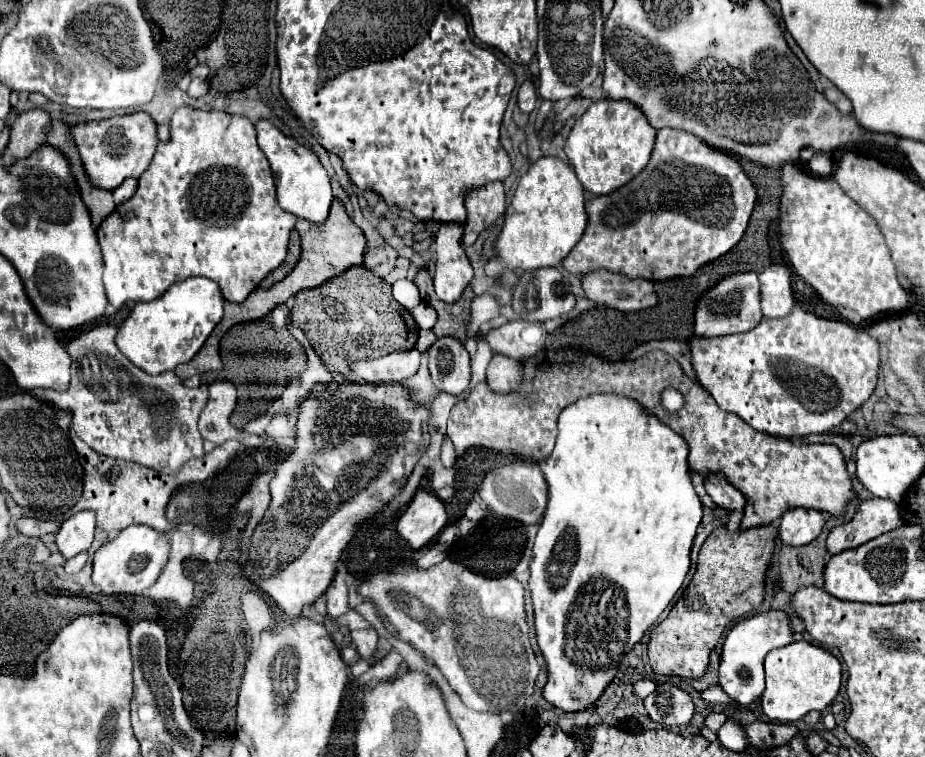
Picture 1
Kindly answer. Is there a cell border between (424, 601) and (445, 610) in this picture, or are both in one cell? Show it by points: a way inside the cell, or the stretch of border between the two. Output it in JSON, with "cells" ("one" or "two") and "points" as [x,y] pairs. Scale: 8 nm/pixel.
{"cells":"one","points":[[434,600]]}

